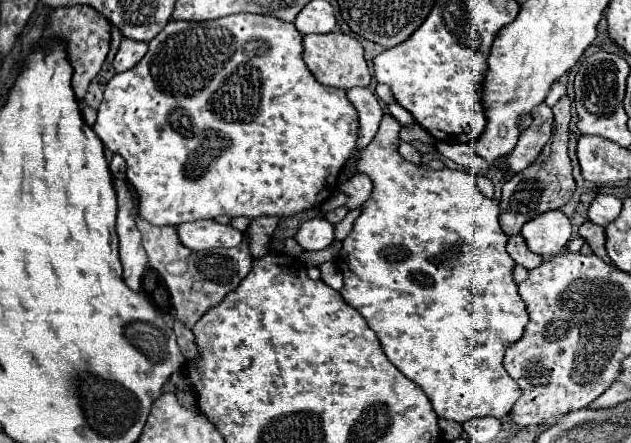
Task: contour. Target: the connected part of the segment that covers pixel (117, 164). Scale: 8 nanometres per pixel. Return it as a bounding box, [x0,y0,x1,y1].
[109,154,126,179]

